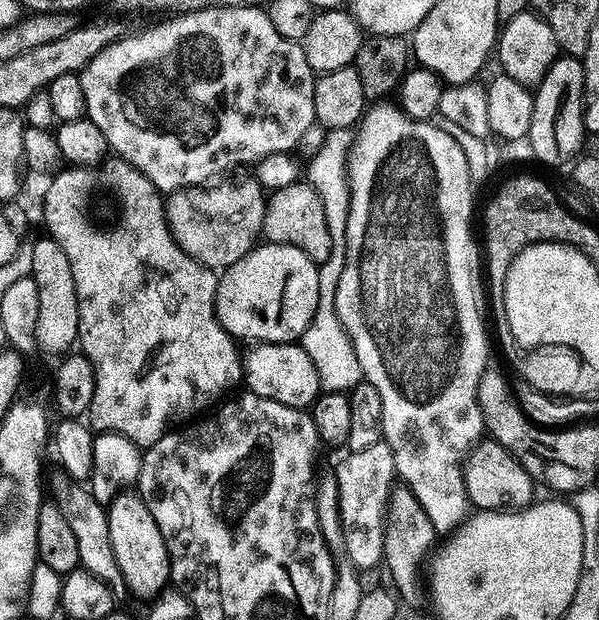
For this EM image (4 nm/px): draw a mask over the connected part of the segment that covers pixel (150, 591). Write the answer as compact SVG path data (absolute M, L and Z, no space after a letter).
M115 494L108 504L108 533L112 533L112 549L120 565L120 573L126 582L126 590L132 596L139 595L144 599L155 596L170 583L170 555L166 552L166 542L148 513L142 496Z

